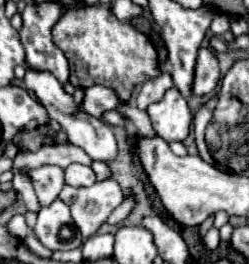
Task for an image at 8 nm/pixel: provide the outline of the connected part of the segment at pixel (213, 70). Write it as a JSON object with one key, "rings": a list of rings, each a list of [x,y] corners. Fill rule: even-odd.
{"rings":[[[201,48],[197,66],[195,66],[195,84],[193,84],[193,94],[203,96],[215,90],[219,84],[219,62],[215,58],[215,52],[211,48]]]}

